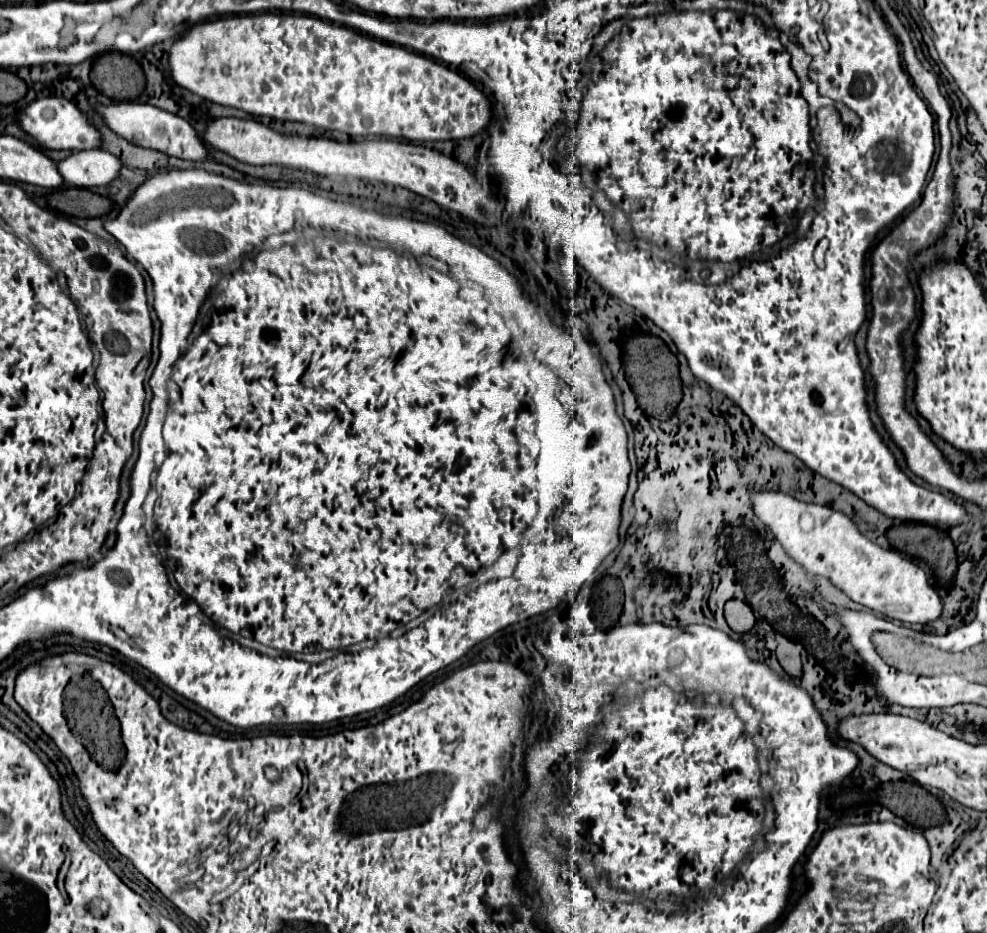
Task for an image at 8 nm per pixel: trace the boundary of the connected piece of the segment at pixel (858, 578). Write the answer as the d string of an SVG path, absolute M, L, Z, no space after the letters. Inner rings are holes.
M782 492L752 494L752 504L756 516L774 532L776 540L798 564L814 576L826 576L854 602L912 624L928 624L942 614L944 602L930 584L928 574L900 552L880 548L864 538L856 524L842 512L830 506L798 502Z

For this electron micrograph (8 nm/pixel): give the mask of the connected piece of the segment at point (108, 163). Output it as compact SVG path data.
M96 148L96 150L72 152L56 166L66 186L94 188L94 186L106 186L116 178L120 170L120 160Z

